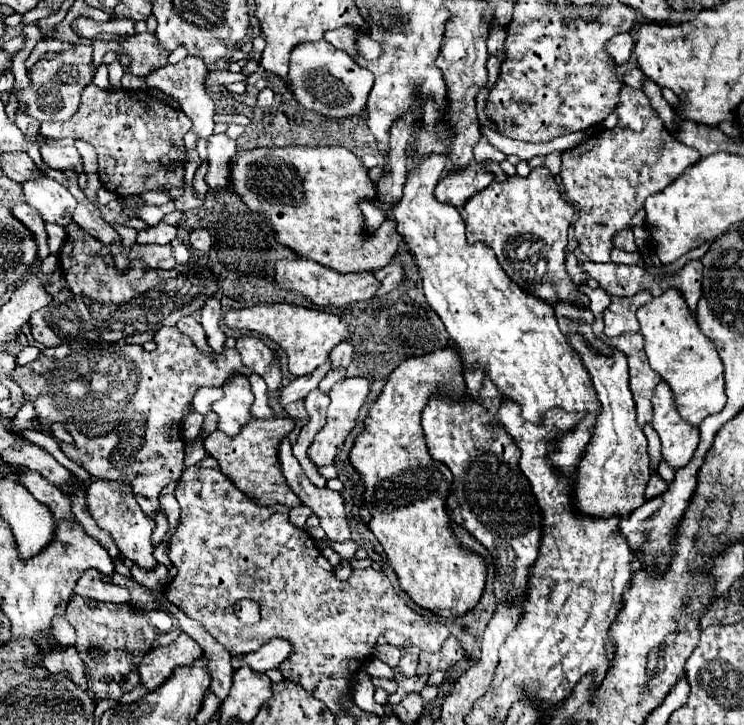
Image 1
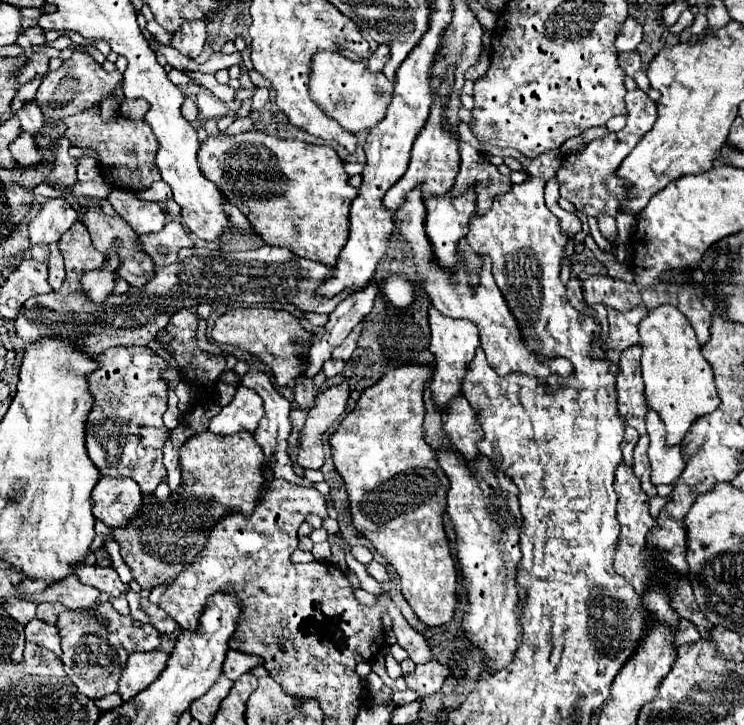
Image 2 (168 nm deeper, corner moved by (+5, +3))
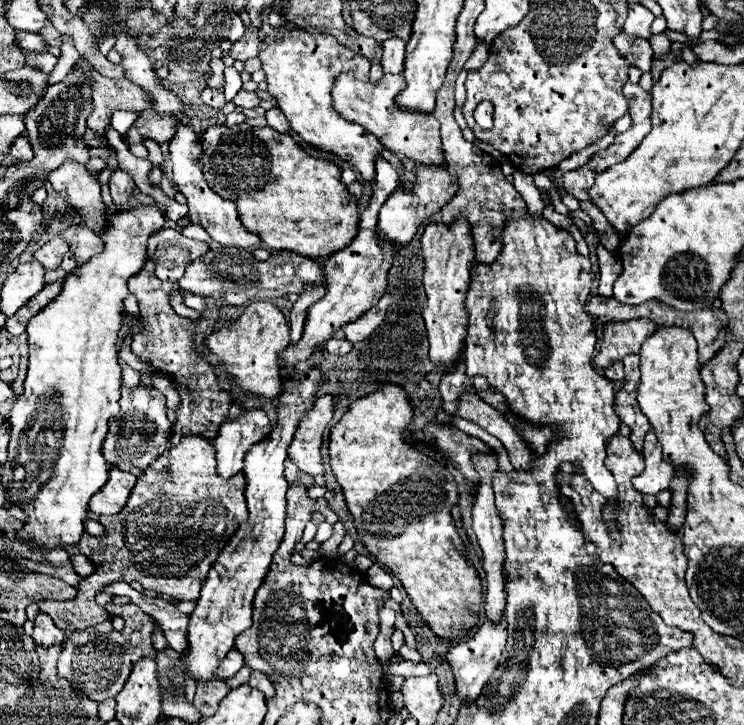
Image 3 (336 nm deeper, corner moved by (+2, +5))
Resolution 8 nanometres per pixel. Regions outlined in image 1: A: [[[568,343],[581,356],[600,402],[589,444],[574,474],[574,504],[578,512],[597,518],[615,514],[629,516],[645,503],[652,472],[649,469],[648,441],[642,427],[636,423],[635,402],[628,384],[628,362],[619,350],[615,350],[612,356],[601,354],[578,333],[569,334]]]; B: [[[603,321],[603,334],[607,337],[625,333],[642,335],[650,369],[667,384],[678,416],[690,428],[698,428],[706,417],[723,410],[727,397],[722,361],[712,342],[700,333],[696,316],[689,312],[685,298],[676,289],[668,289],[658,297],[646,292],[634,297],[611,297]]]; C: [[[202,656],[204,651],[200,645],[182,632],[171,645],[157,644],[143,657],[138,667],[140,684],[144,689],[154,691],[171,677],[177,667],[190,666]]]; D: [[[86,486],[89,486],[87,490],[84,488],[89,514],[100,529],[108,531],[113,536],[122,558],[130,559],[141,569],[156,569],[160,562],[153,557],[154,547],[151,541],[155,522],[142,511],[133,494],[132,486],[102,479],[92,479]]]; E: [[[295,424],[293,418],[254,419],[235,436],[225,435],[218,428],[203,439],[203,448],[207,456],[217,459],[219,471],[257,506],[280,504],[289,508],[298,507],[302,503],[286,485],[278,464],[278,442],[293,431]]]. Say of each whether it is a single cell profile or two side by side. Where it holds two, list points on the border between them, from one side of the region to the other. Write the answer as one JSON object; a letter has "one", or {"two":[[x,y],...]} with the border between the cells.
{"A":"one","B":{"two":[[652,297],[635,314],[640,332]]},"C":"one","D":"one","E":"one"}

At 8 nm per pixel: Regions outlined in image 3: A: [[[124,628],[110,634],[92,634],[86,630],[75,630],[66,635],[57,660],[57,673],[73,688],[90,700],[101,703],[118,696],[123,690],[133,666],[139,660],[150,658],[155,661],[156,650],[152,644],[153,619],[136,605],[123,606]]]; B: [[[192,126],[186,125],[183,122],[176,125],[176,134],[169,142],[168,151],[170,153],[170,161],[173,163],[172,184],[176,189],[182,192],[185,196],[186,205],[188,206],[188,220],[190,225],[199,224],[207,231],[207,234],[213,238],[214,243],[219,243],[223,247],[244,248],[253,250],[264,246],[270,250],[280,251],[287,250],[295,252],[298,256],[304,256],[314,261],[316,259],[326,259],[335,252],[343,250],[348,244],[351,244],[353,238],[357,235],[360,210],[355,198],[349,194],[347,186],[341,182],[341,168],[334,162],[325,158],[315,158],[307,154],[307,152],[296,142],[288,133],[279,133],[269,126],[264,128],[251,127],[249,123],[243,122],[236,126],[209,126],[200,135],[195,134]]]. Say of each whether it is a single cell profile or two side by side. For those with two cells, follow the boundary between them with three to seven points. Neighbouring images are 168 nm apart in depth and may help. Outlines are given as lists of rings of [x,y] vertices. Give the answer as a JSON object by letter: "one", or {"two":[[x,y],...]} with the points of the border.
{"A":"one","B":{"two":[[200,135],[202,178],[216,193],[234,204],[238,220],[253,231],[263,245]]}}

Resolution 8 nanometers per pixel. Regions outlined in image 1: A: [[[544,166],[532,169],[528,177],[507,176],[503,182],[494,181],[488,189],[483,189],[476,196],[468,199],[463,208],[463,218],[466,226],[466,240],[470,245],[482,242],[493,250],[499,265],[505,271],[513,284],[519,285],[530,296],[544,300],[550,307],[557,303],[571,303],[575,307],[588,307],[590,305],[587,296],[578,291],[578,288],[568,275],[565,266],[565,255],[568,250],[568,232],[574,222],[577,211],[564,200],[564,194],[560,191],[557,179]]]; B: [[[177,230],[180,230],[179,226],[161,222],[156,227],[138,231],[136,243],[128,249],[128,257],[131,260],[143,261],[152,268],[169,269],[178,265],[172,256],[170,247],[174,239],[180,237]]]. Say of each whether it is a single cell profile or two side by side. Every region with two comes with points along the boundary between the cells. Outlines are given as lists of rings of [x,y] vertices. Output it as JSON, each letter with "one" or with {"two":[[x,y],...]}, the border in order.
{"A":"one","B":{"two":[[136,241],[138,244],[169,245]]}}

